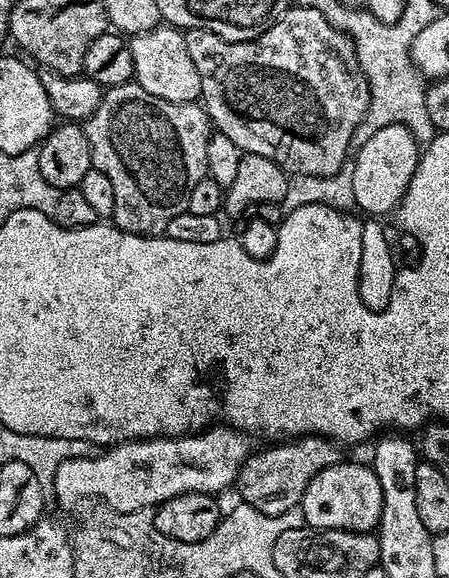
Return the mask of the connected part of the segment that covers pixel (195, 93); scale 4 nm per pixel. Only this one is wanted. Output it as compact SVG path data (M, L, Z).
M159 27L152 31L146 31L140 35L129 38L132 51L132 63L134 64L134 81L148 95L156 95L156 99L168 99L168 103L183 105L189 101L197 102L202 96L202 84L200 83L200 71L196 71L196 63L192 63L188 56L188 43L183 30L173 27Z

